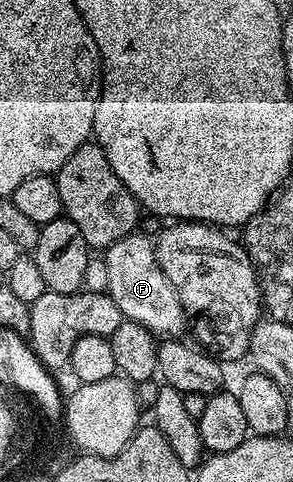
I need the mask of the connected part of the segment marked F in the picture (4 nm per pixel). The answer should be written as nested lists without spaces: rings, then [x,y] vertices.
[[[135,233],[128,237],[120,237],[111,247],[105,248],[104,258],[108,267],[107,292],[120,305],[123,320],[144,325],[155,337],[178,337],[183,333],[188,320],[188,312],[182,308],[180,297],[164,277],[164,269],[160,269],[158,258],[154,252],[151,236]]]

